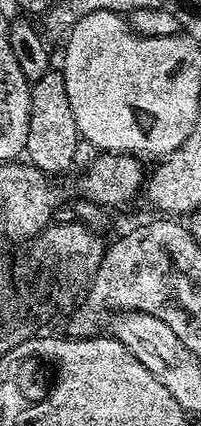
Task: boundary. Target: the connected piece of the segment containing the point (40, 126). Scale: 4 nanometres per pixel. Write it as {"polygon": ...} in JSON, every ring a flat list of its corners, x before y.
{"polygon":[[49,70,33,81,31,92,30,129,27,133,25,157,29,165,39,168,44,174,57,176,73,165,74,148,80,141,69,97,66,95,65,80,61,71]]}

